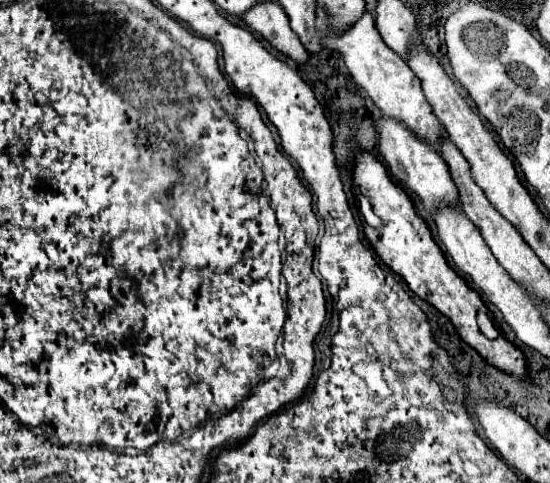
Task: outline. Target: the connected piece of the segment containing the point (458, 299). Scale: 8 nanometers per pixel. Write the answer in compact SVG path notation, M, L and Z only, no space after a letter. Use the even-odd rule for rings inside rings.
M360 147L355 154L353 179L354 185L360 187L360 193L370 199L372 211L384 221L384 227L380 229L372 229L368 225L364 227L364 235L370 241L372 249L378 253L378 257L408 283L410 291L414 291L420 299L434 305L440 313L444 313L452 321L460 337L472 349L476 349L488 363L518 377L526 375L524 355L510 341L506 341L502 333L498 335L498 339L492 341L480 331L476 315L480 309L486 309L482 299L478 297L476 291L468 287L468 283L456 271L450 269L450 265L444 259L444 253L432 239L430 227L424 223L424 219L418 217L410 195L390 179L386 167L374 155L366 153Z

